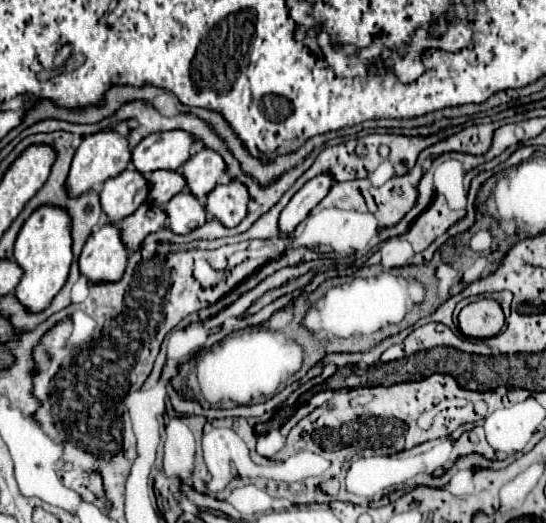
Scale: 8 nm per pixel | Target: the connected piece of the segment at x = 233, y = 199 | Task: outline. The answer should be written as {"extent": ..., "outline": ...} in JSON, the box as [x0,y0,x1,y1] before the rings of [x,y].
{"extent":[205,180,249,228],"outline":[[[231,180],[229,184],[215,186],[209,192],[205,210],[207,210],[209,218],[219,220],[225,228],[233,228],[245,218],[247,202],[249,202],[247,188],[241,182]]]}

